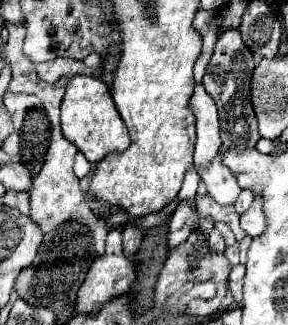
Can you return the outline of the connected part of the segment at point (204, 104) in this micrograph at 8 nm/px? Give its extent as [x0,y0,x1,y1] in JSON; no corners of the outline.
[191,85,221,167]

